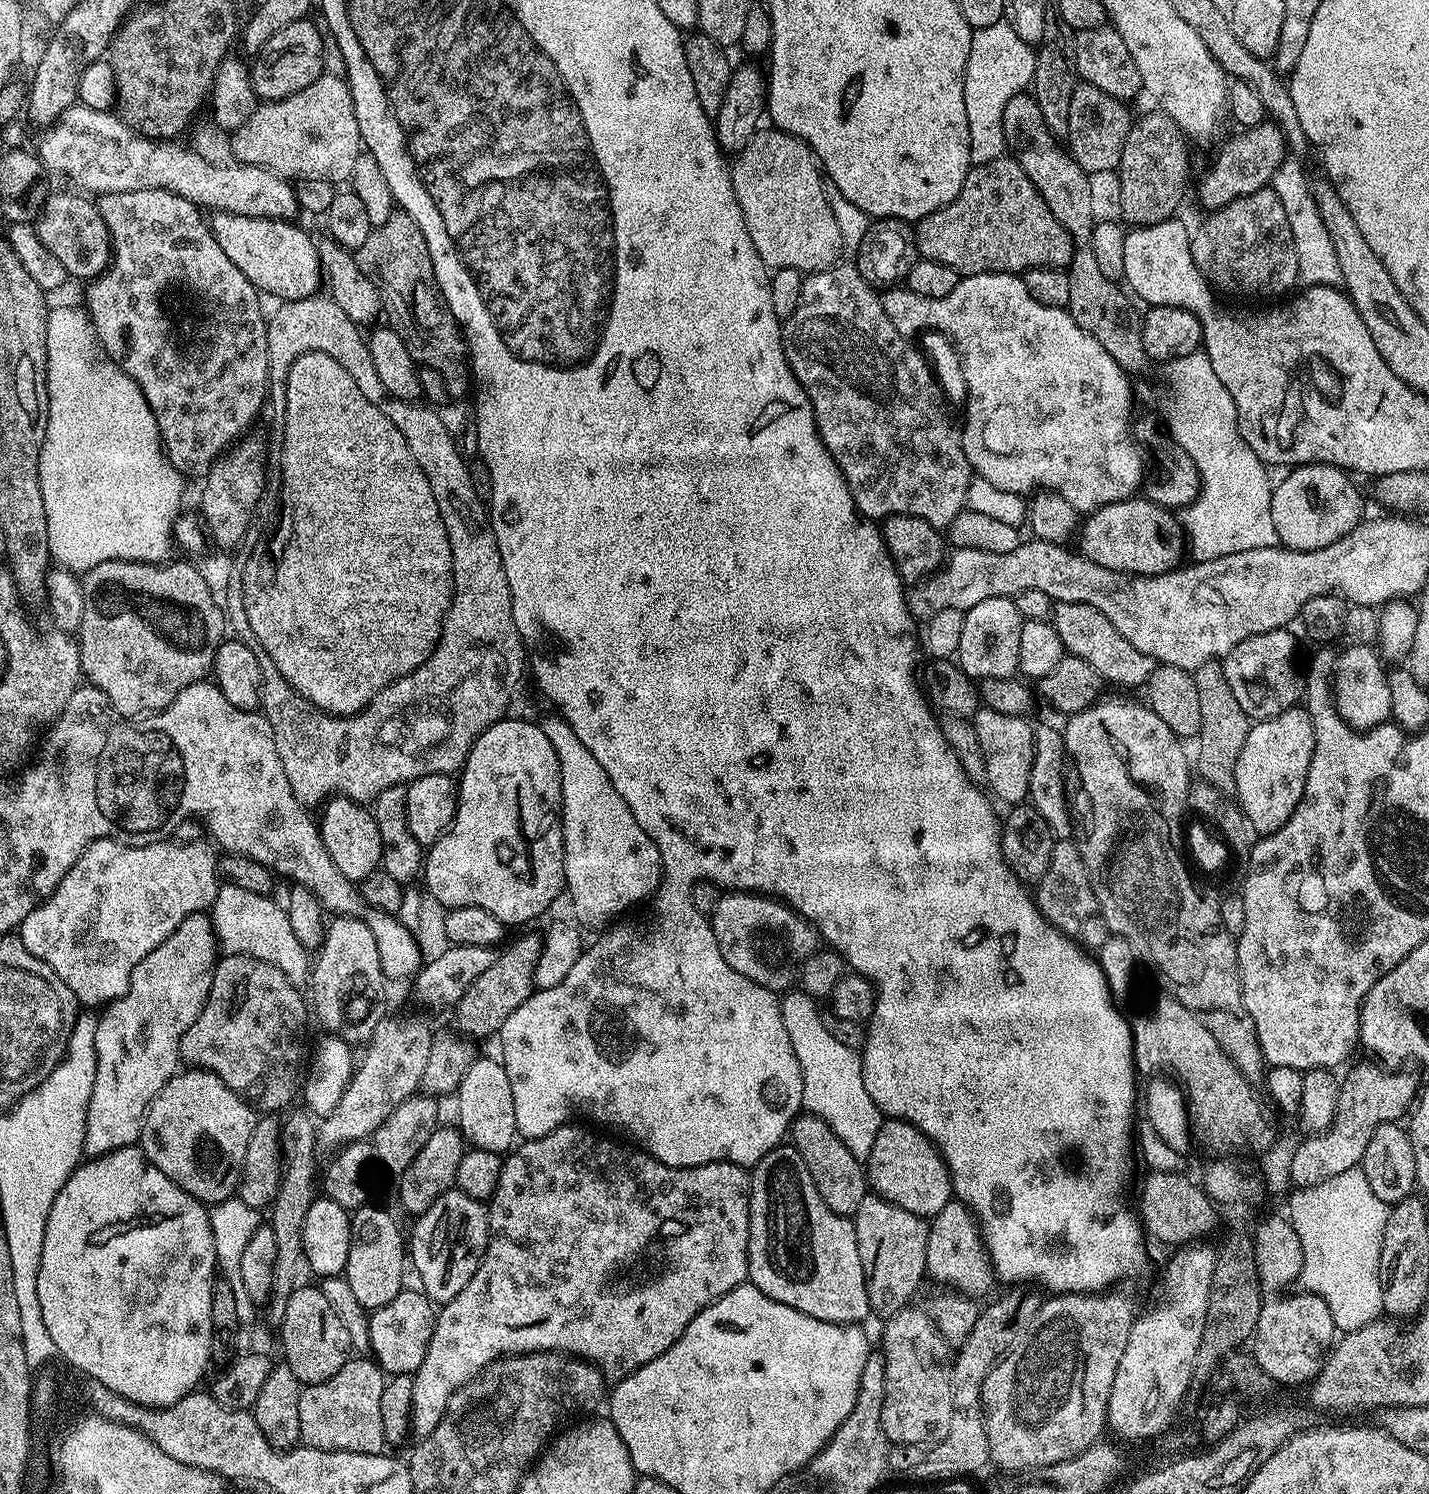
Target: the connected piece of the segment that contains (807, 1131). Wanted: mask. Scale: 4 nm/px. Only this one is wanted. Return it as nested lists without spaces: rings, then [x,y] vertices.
[[[800,1114],[793,1120],[790,1140],[798,1154],[802,1154],[802,1162],[806,1162],[806,1170],[810,1170],[810,1178],[814,1178],[814,1186],[822,1202],[826,1202],[834,1214],[855,1217],[858,1206],[862,1206],[870,1194],[870,1185],[865,1165],[854,1158],[850,1150],[846,1150],[846,1142],[842,1142],[842,1138],[838,1138],[838,1134],[834,1134],[834,1130],[822,1122],[822,1118],[811,1114]]]

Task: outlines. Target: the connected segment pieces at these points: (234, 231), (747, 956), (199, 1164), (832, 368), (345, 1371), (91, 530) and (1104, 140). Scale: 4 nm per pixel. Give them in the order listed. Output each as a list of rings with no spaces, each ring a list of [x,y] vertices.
[[[213,211],[210,216],[212,233],[218,242],[218,246],[222,246],[222,251],[225,252],[226,258],[230,258],[230,262],[234,262],[234,266],[238,266],[238,270],[242,270],[242,274],[246,274],[246,278],[250,278],[250,282],[261,293],[269,292],[272,296],[277,296],[277,301],[287,302],[290,300],[301,300],[307,296],[315,296],[322,288],[322,273],[320,271],[320,259],[318,258],[318,250],[316,249],[316,240],[313,237],[308,237],[302,229],[299,228],[299,223],[289,222],[287,220],[271,220],[269,216],[236,216],[233,212]]]
[[[736,890],[721,895],[710,921],[722,958],[738,974],[775,994],[793,987],[794,973],[818,948],[818,933],[813,925],[784,901],[763,894]]]
[[[180,1070],[177,1071],[175,1076],[168,1079],[166,1086],[162,1086],[162,1090],[158,1090],[156,1097],[148,1103],[148,1111],[144,1114],[144,1125],[140,1128],[138,1147],[154,1167],[162,1170],[162,1174],[166,1174],[166,1178],[173,1180],[179,1188],[189,1192],[189,1194],[193,1196],[194,1199],[199,1200],[201,1204],[205,1206],[221,1204],[223,1200],[233,1199],[234,1193],[237,1191],[240,1177],[244,1171],[246,1146],[250,1146],[250,1134],[254,1130],[257,1119],[257,1113],[254,1111],[252,1105],[249,1104],[248,1101],[243,1100],[237,1092],[230,1090],[230,1086],[226,1086],[222,1082],[222,1078],[218,1078],[212,1072],[205,1072],[203,1070]]]
[[[840,262],[831,268],[823,268],[821,272],[805,275],[800,305],[798,310],[794,310],[794,314],[790,314],[788,320],[783,321],[782,335],[784,353],[790,370],[810,398],[816,419],[816,429],[820,432],[826,450],[830,450],[834,462],[840,467],[840,473],[843,474],[844,481],[852,492],[856,509],[860,511],[861,516],[873,522],[883,521],[885,516],[917,516],[930,522],[930,526],[941,530],[947,529],[958,513],[965,511],[966,490],[974,473],[968,465],[968,459],[960,441],[961,429],[957,421],[956,424],[952,421],[952,416],[944,405],[944,392],[940,389],[939,382],[932,377],[923,354],[912,345],[913,341],[898,334],[898,330],[894,330],[894,322],[886,314],[877,289],[864,281],[858,269],[848,262]]]
[[[349,1358],[342,1370],[334,1374],[334,1378],[301,1387],[298,1398],[298,1426],[300,1439],[307,1447],[358,1454],[378,1454],[385,1451],[382,1386],[386,1373],[375,1359],[362,1359],[366,1358]]]
[[[53,307],[49,311],[46,354],[48,421],[38,458],[38,478],[46,506],[49,557],[77,574],[111,560],[140,560],[143,564],[167,561],[173,555],[174,521],[182,512],[180,499],[186,480],[168,461],[158,422],[138,382],[98,351],[96,331],[83,307]]]
[[[1077,83],[1074,94],[1070,97],[1066,148],[1084,172],[1118,168],[1120,151],[1126,142],[1128,129],[1134,123],[1133,117],[1128,117],[1127,108],[1125,101],[1106,94],[1106,90],[1098,90],[1098,86],[1093,84]]]

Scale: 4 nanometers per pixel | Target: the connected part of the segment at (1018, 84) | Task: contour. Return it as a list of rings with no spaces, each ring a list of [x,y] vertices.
[[[1004,19],[994,26],[975,29],[970,38],[969,57],[964,71],[966,126],[970,126],[970,158],[973,165],[985,164],[1005,155],[1002,114],[1010,98],[1021,95],[1031,85],[1036,53],[1033,45],[1022,42]]]

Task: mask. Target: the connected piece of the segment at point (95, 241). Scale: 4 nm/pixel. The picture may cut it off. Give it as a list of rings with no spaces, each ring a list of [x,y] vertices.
[[[71,191],[50,193],[34,219],[34,227],[38,238],[42,238],[42,246],[50,249],[58,262],[62,262],[69,277],[76,279],[77,276],[83,282],[91,282],[112,262],[112,239],[99,207],[93,201],[91,204],[87,195]]]

